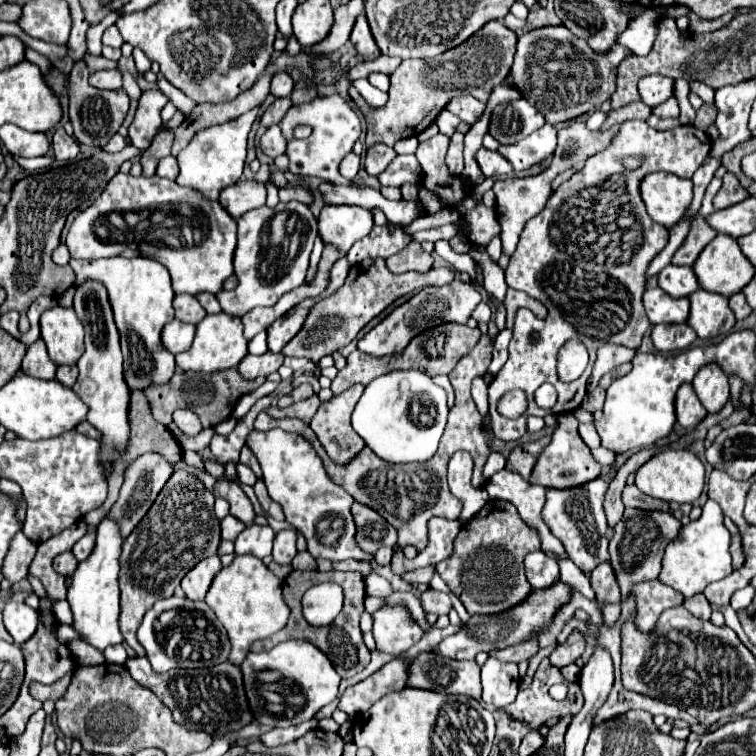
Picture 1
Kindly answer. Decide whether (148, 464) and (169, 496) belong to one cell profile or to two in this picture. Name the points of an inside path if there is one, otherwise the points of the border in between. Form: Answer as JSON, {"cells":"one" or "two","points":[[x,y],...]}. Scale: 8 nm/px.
{"cells":"two","points":[[125,538],[144,518],[144,515],[146,515],[152,503],[156,500],[158,493],[164,488],[164,485],[166,485],[177,466]]}

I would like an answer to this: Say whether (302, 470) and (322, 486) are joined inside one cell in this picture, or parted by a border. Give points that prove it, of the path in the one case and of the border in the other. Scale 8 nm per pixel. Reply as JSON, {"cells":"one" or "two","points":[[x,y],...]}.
{"cells":"one","points":[[313,476]]}

